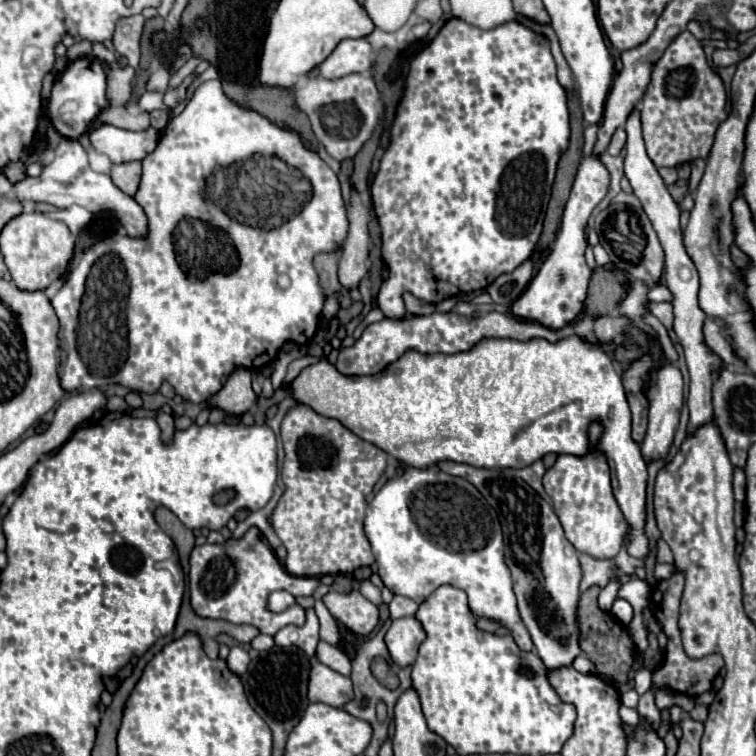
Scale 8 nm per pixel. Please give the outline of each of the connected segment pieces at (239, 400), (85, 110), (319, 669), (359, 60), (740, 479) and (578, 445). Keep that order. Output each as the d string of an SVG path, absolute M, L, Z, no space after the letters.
M239 367L235 369L227 383L211 395L207 401L209 409L223 409L227 415L241 417L257 405L257 395L252 387L252 372L250 369Z
M79 57L69 63L69 67L57 77L51 99L49 99L49 117L53 127L69 139L79 139L87 133L93 119L107 107L105 97L105 71L95 57Z
M317 659L311 661L311 677L309 677L309 701L311 703L327 703L341 708L351 701L353 687L351 679L339 675L337 671L325 667Z
M343 39L335 51L319 65L325 79L339 79L351 73L363 73L373 67L373 51L365 39Z
M741 469L733 473L733 493L735 493L736 501L745 501L745 473Z
M563 337L557 343L545 339L523 343L513 339L483 339L471 351L457 355L421 355L417 351L407 351L381 373L367 377L341 375L327 357L323 357L319 363L305 367L285 387L297 403L311 407L323 417L341 421L361 439L377 445L401 463L419 469L445 459L473 467L527 467L545 453L583 455L589 445L587 427L591 421L599 421L605 427L599 449L607 455L613 493L629 523L627 553L635 559L645 559L649 555L649 537L645 533L647 465L639 445L631 439L631 411L621 375L605 351L579 337Z

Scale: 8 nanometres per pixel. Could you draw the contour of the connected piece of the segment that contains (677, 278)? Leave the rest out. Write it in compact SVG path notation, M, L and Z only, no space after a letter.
M633 109L631 115L627 117L625 123L625 131L627 131L627 155L625 155L625 175L633 187L635 197L641 201L657 237L659 243L665 251L665 285L669 287L671 295L673 295L673 329L675 335L683 347L683 355L685 355L685 363L689 369L689 397L687 397L687 407L689 407L689 425L687 425L687 435L691 435L691 431L697 431L699 427L703 427L703 423L711 423L713 421L713 407L711 407L711 385L715 381L715 373L719 371L719 367L723 367L723 359L707 347L705 337L703 337L703 323L705 317L703 311L699 311L699 273L695 271L695 265L691 261L691 257L687 255L685 249L685 241L683 241L683 229L679 223L681 211L679 205L671 199L663 179L657 173L657 167L651 163L645 143L643 143L643 133L641 133L641 117L639 117L639 109Z

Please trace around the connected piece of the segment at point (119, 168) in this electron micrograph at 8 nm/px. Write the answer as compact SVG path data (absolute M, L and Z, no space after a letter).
M131 161L127 165L115 165L111 171L113 183L127 195L135 195L141 183L141 161Z

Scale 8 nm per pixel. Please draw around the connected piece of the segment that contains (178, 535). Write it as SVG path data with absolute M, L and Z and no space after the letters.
M159 507L155 511L155 521L159 523L159 527L173 539L175 547L177 547L177 553L179 553L179 559L181 559L181 567L183 569L189 569L189 555L193 551L193 545L195 545L195 537L191 533L191 529L187 529L169 509L165 507Z

